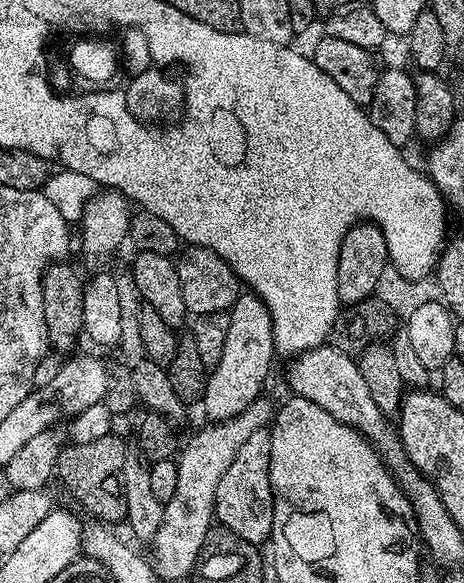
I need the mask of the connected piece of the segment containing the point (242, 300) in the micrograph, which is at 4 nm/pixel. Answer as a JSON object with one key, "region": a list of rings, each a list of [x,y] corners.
{"region":[[[251,290],[241,291],[236,305],[228,312],[230,318],[230,330],[226,333],[226,346],[222,349],[222,359],[218,366],[211,369],[208,385],[204,388],[202,405],[208,411],[207,419],[215,422],[218,420],[229,420],[234,414],[242,414],[246,406],[250,406],[255,400],[261,399],[264,383],[268,380],[268,371],[272,368],[272,356],[277,355],[276,343],[274,342],[274,330],[270,310],[260,301],[259,296]]]}

